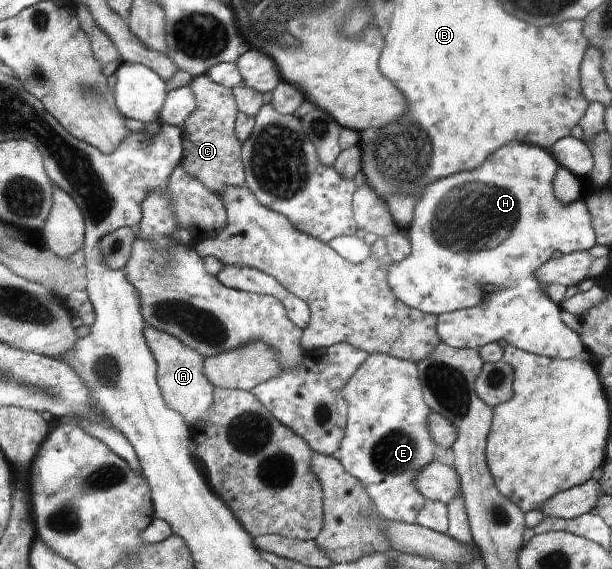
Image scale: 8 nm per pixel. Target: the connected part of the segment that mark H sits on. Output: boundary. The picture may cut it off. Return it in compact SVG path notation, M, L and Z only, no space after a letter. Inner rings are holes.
M523 142L507 143L503 145L503 149L495 151L495 157L491 157L491 161L483 163L479 169L471 171L463 171L463 173L455 173L451 177L445 177L443 181L435 181L431 185L427 185L427 189L421 195L421 201L417 201L414 209L413 221L407 231L410 239L411 253L407 258L391 263L388 272L388 284L392 287L396 297L399 297L404 304L410 308L421 310L423 313L435 314L438 317L437 332L442 342L455 348L473 348L481 350L484 345L497 341L507 341L508 344L517 347L517 349L527 350L528 352L544 355L550 358L568 359L586 359L588 356L587 349L579 339L578 333L571 330L562 320L560 305L545 296L540 291L538 281L538 270L551 260L551 255L555 251L559 253L570 254L571 252L589 250L596 245L596 233L592 224L592 215L589 213L587 204L584 202L584 196L571 201L571 203L563 203L557 199L553 189L553 178L559 167L558 160L546 149L536 145ZM487 285L495 285L495 287L505 287L499 289L497 293L487 291Z

